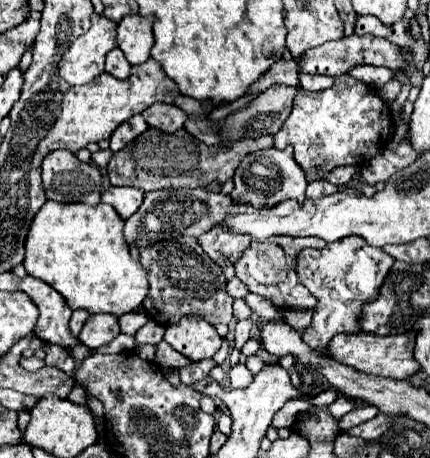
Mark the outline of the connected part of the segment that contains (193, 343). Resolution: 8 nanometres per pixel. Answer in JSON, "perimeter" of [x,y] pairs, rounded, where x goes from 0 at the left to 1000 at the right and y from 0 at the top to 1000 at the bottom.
{"perimeter":[[[428,692],[414,710],[386,714],[381,745],[447,793],[493,784],[516,753],[516,736],[470,692]]]}

